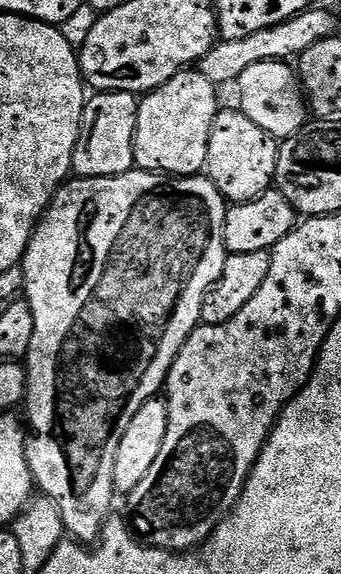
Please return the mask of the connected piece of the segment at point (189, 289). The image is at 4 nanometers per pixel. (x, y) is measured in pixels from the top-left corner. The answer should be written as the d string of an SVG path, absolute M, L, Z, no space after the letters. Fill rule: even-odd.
M134 170L118 176L87 176L70 179L57 189L53 200L45 209L44 216L37 221L37 229L29 239L23 261L23 269L25 268L23 296L29 301L31 314L35 318L35 330L27 357L28 389L23 401L23 409L25 408L26 414L29 415L28 427L31 429L25 449L34 485L44 495L50 496L55 506L59 506L66 533L74 541L86 546L100 541L101 531L106 520L110 519L112 512L109 511L112 510L113 499L115 499L113 475L115 474L115 450L119 450L119 441L127 431L131 418L135 418L139 406L143 406L143 402L154 399L166 387L166 380L176 356L184 346L185 340L201 324L205 295L213 289L213 285L223 274L225 265L227 253L223 226L226 211L227 201L208 175L166 176L160 172Z

